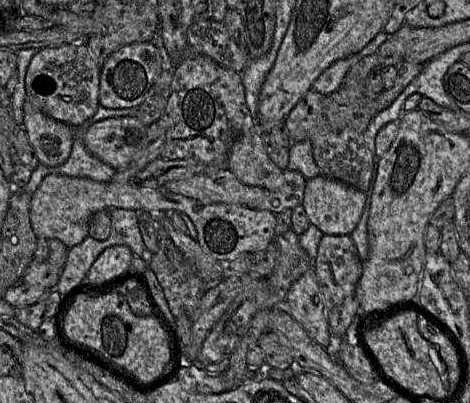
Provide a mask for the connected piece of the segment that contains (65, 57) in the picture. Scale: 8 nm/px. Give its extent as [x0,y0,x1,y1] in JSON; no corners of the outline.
[25,44,100,128]

